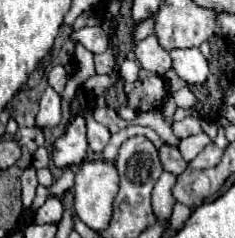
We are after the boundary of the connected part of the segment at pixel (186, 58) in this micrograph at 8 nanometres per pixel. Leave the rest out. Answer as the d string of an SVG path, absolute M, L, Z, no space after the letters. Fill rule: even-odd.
M196 47L172 49L170 57L172 57L172 69L188 85L198 85L198 83L204 83L208 79L208 75L210 75L208 61L200 53L200 49L196 49Z

